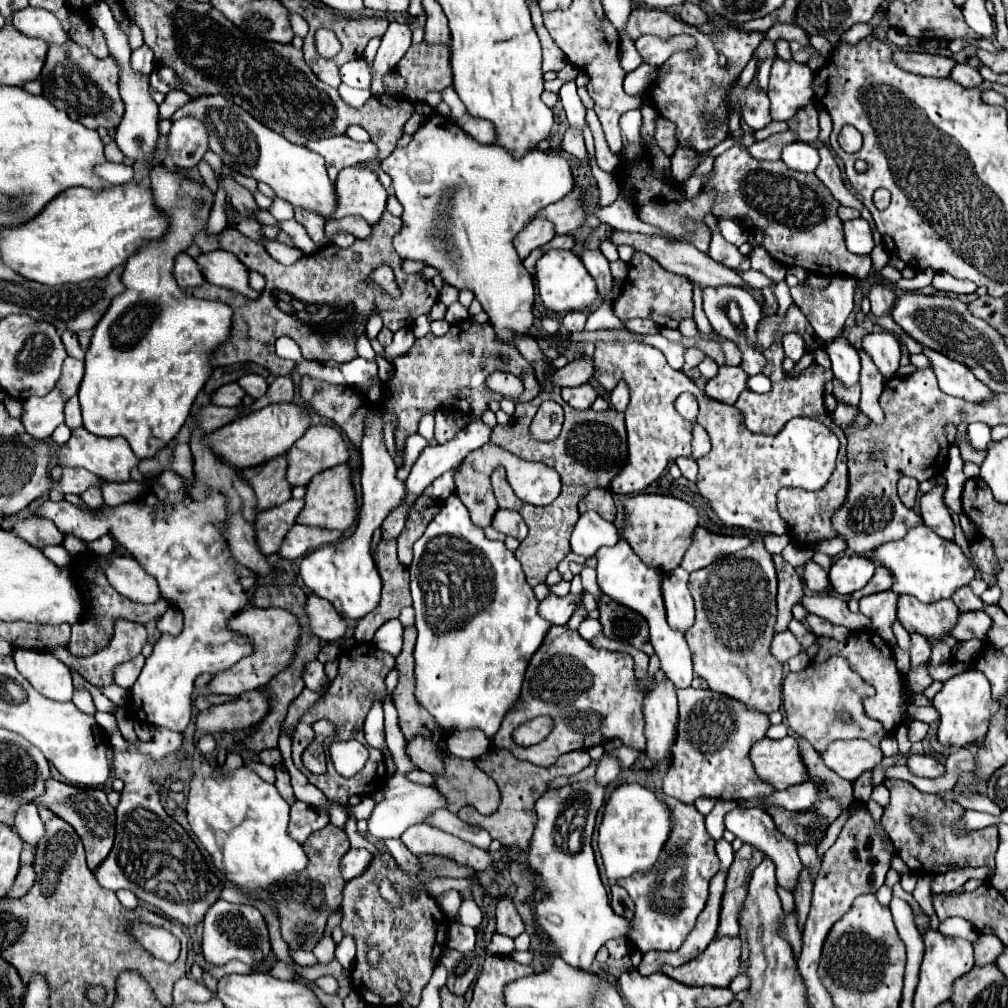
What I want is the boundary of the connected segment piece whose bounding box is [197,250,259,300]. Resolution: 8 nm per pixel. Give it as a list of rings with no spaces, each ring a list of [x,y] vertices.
[[[215,250],[209,254],[201,254],[197,258],[207,282],[215,284],[215,286],[223,286],[227,290],[233,290],[237,294],[243,294],[251,300],[255,300],[259,296],[259,292],[255,292],[249,286],[249,270],[247,266],[233,254],[225,252],[225,250]]]

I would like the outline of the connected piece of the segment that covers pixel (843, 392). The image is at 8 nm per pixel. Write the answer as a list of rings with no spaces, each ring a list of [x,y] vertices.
[[[833,380],[833,384],[835,384],[835,388],[833,388],[833,396],[837,398],[837,402],[841,402],[841,404],[849,404],[849,406],[859,406],[861,386],[845,388],[839,380]]]

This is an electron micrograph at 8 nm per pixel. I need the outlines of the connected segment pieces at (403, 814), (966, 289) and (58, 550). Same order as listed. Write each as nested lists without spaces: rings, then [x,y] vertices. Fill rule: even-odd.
[[[395,774],[393,778],[387,780],[385,784],[385,798],[381,804],[375,806],[373,814],[367,818],[369,820],[369,832],[375,838],[401,838],[401,834],[413,826],[413,824],[423,824],[435,810],[447,808],[445,796],[435,788],[435,786],[423,786],[407,780],[403,774]]]
[[[935,274],[932,286],[941,290],[941,292],[950,292],[957,295],[972,294],[977,290],[975,283],[969,280],[956,279],[950,274]]]
[[[47,546],[43,548],[43,552],[51,558],[51,562],[55,562],[59,568],[67,568],[71,564],[71,554],[63,548],[63,546]]]

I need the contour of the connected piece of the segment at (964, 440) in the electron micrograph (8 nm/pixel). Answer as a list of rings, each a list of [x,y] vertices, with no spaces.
[[[967,434],[959,438],[959,449],[964,462],[977,463],[978,466],[980,466],[984,461],[988,450],[988,449],[985,449],[983,451],[975,450],[973,446],[971,446],[971,442],[969,442]]]

